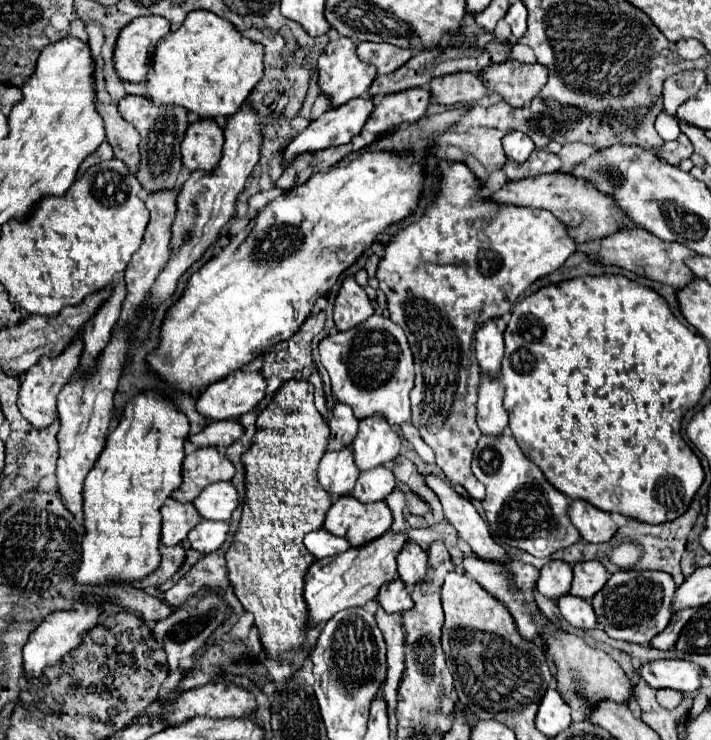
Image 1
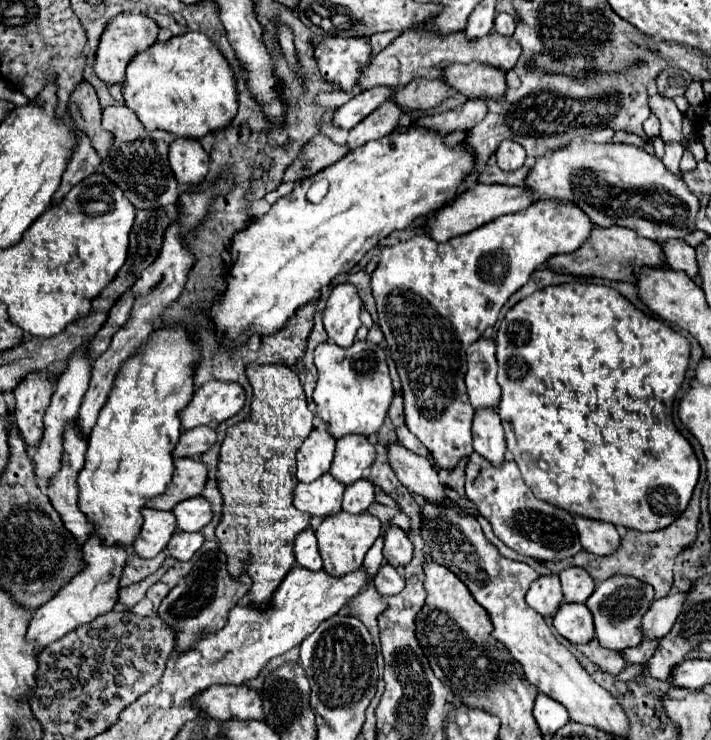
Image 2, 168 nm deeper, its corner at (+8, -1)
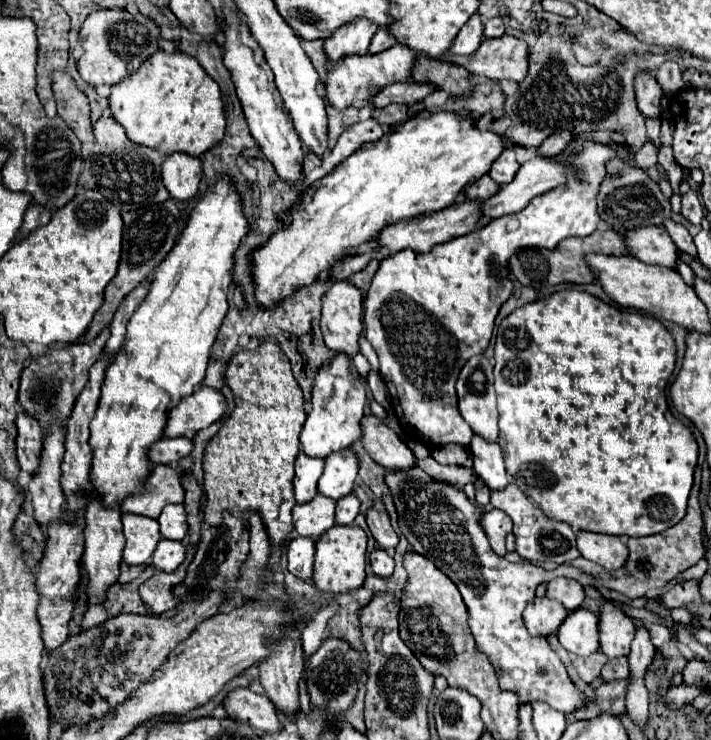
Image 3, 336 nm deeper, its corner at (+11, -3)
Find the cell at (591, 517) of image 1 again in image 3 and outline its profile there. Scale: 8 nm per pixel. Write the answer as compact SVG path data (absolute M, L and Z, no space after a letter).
M576 532L578 550L586 560L592 560L606 570L618 570L628 558L628 548L620 542L618 536L594 534L594 532Z

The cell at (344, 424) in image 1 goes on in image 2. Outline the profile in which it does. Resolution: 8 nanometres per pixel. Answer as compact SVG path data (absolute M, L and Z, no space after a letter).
M319 424L313 434L307 436L297 452L297 478L299 482L311 482L331 468L337 440L329 434L327 424Z

